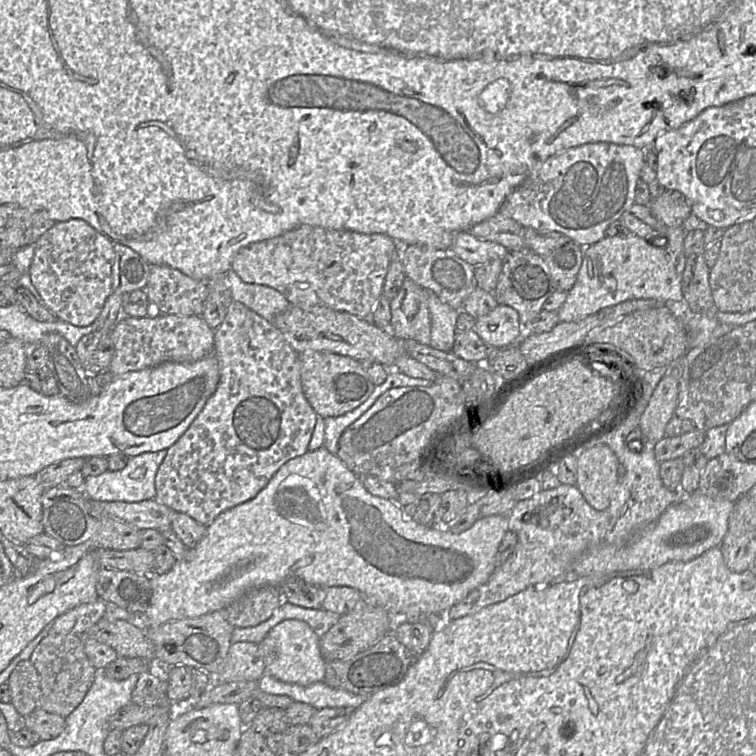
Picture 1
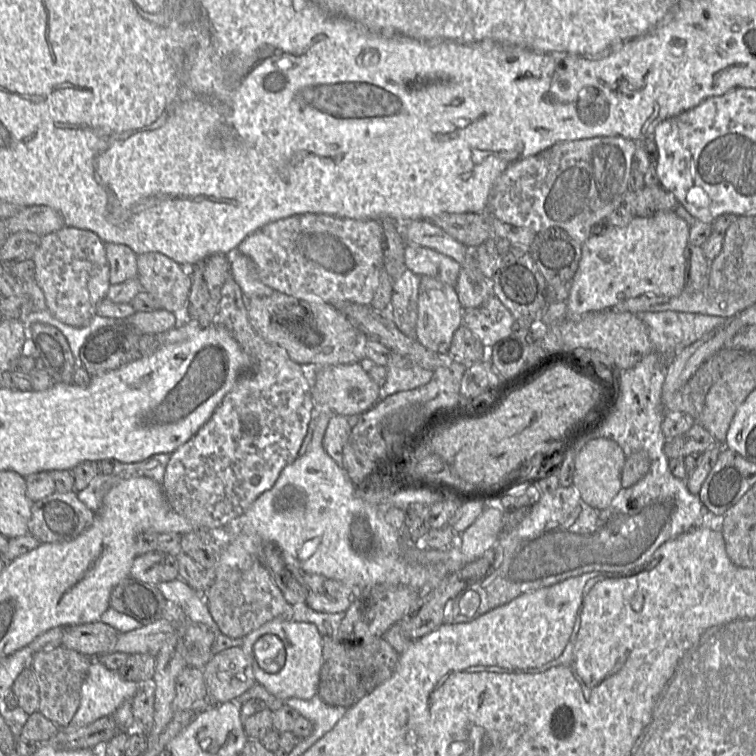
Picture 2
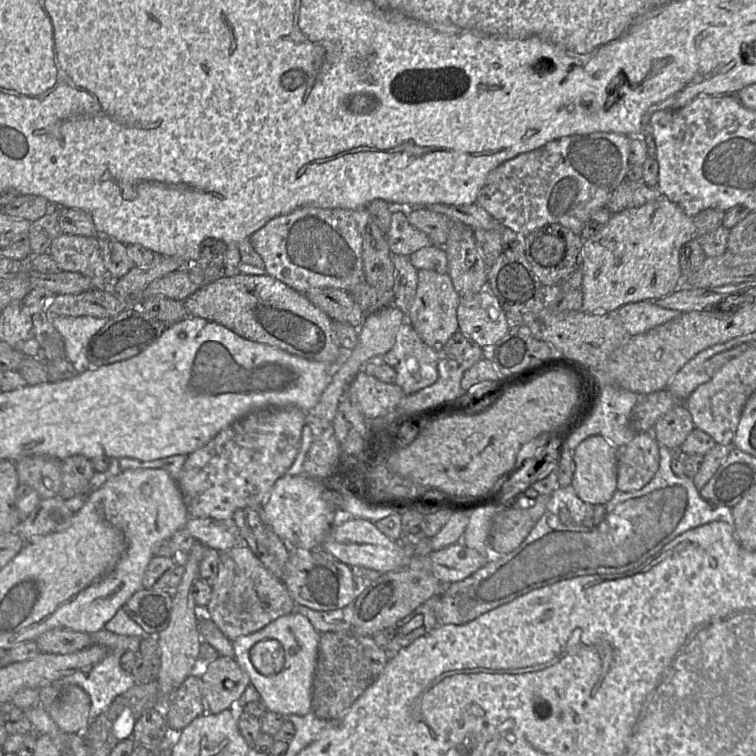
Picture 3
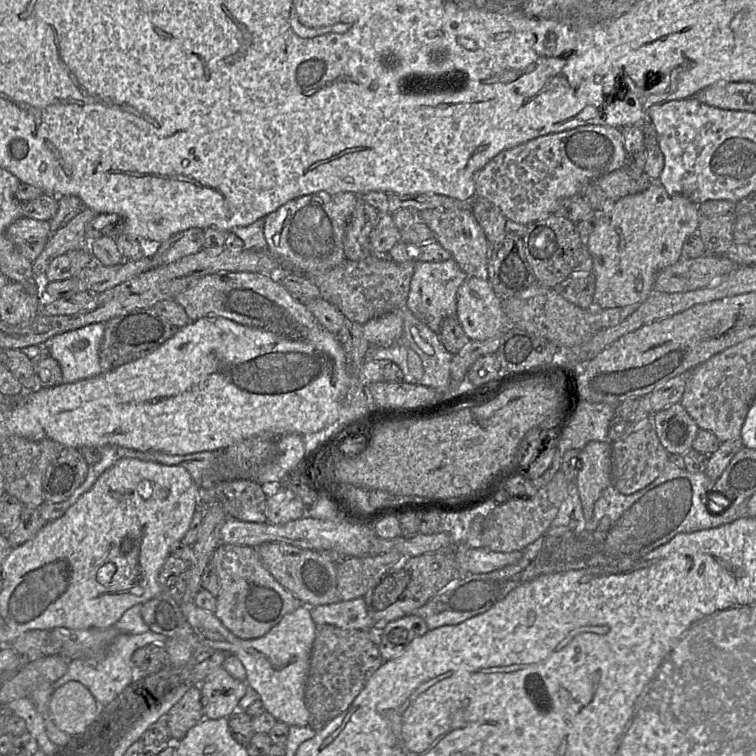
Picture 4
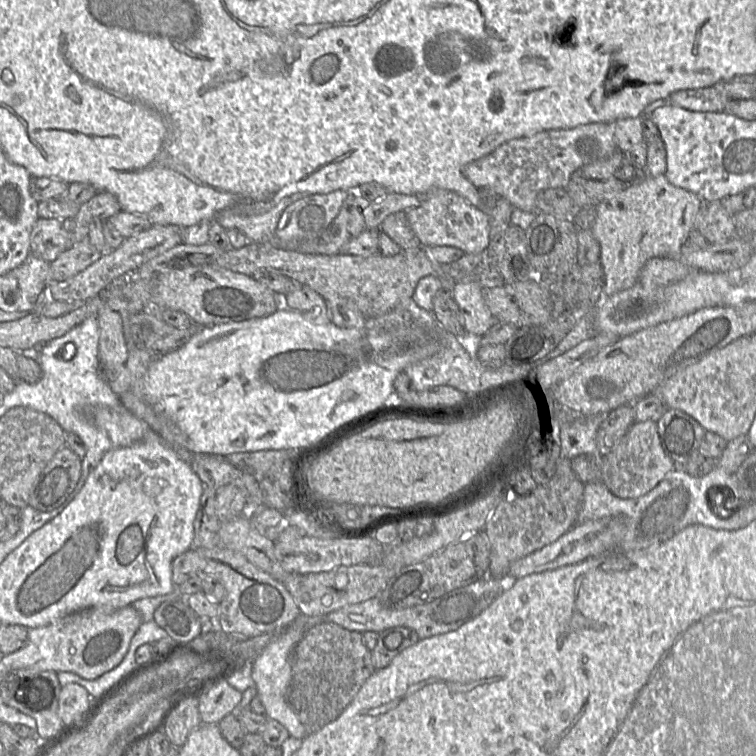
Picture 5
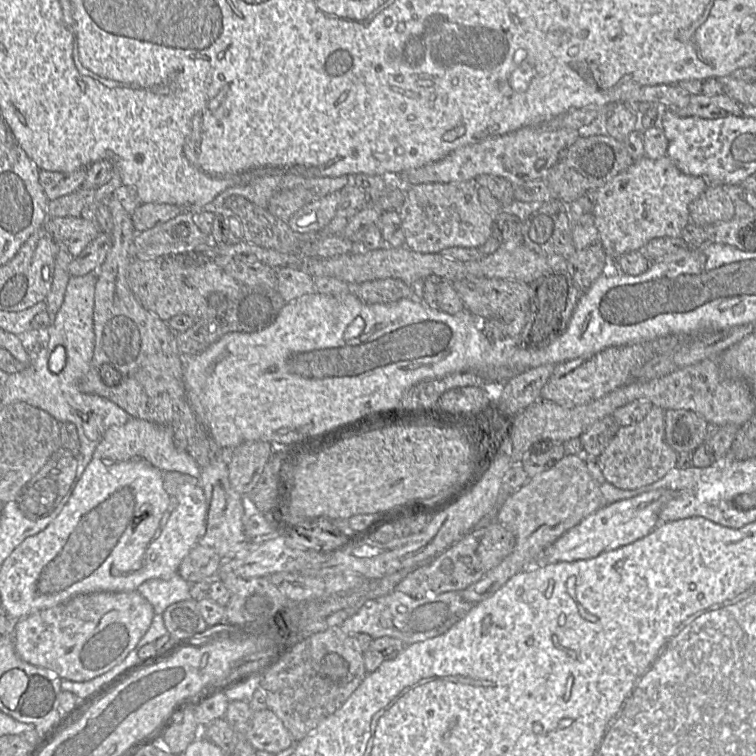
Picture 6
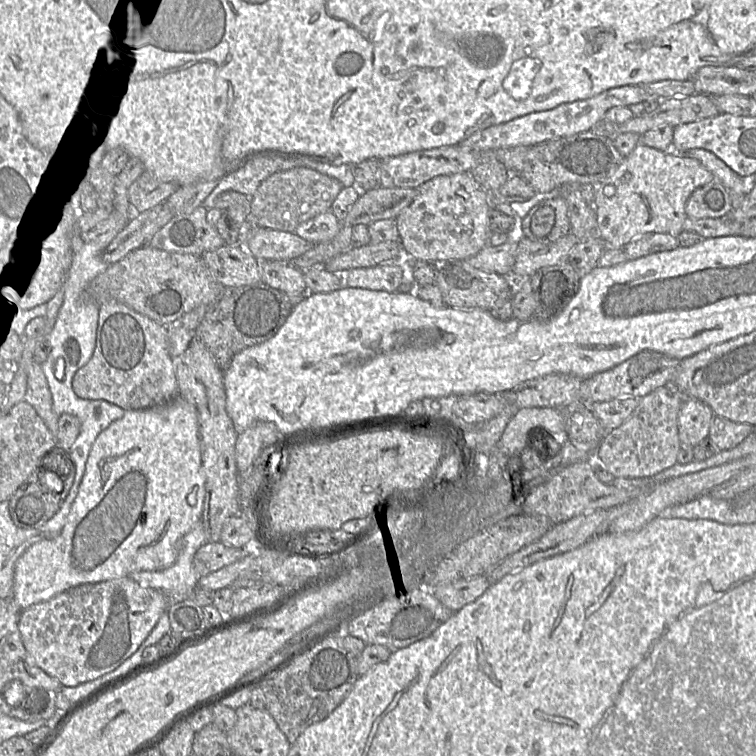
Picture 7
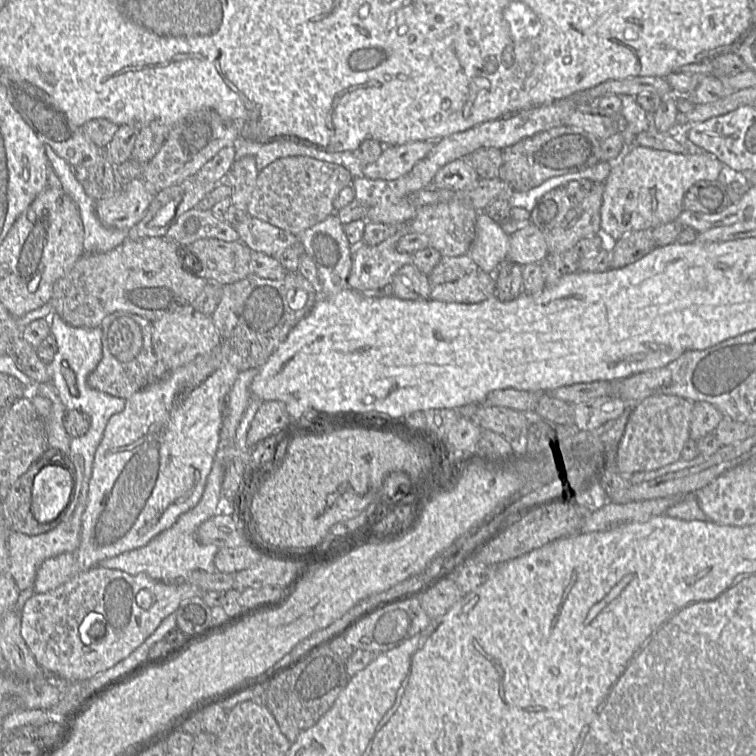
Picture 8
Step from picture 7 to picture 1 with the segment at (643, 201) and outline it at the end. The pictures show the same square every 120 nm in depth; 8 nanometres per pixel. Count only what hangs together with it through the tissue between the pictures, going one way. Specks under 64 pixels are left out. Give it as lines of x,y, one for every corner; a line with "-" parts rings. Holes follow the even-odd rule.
668,227
663,234
652,240
628,233
625,236
606,236
584,247
585,254
577,280
558,310
560,322
581,320
601,309
633,299
654,299
682,308
685,234
682,227

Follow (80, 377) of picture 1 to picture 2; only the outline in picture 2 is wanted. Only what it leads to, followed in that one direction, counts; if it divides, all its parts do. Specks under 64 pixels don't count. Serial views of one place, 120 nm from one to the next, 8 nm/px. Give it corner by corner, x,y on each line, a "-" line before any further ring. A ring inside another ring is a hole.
34,323
30,328
30,337
54,383
73,384
78,363
65,336
54,326

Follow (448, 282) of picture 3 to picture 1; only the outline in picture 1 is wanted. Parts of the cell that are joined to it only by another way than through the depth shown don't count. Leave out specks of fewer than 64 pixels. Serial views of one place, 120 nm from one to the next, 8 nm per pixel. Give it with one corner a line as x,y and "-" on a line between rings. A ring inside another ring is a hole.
430,293
428,307
431,316
429,346
443,352
452,352
460,311
442,302
434,293

